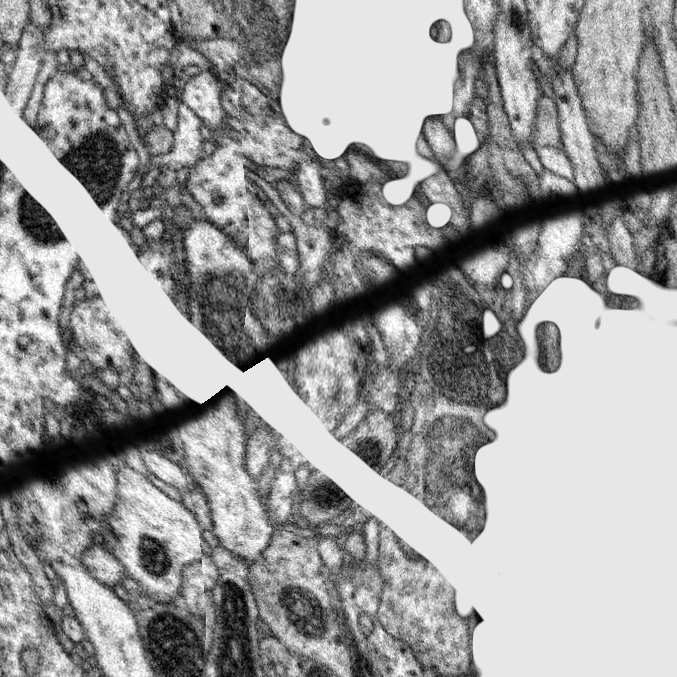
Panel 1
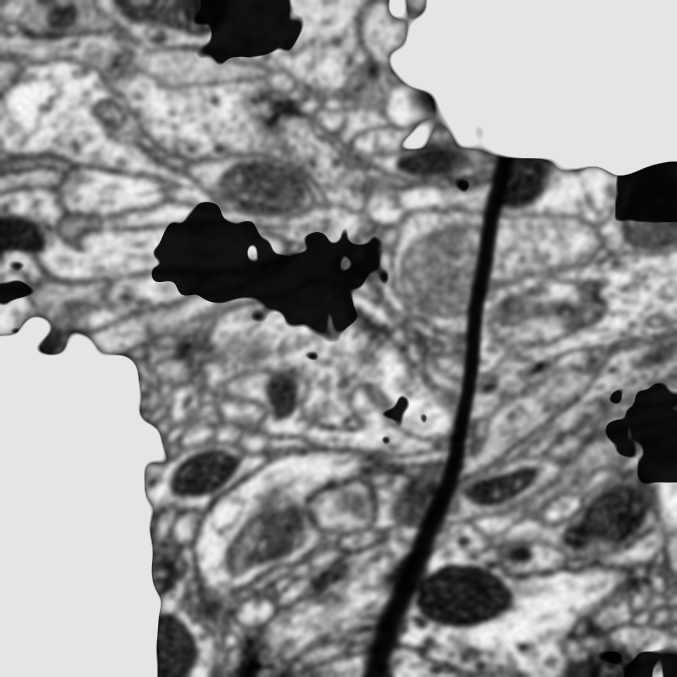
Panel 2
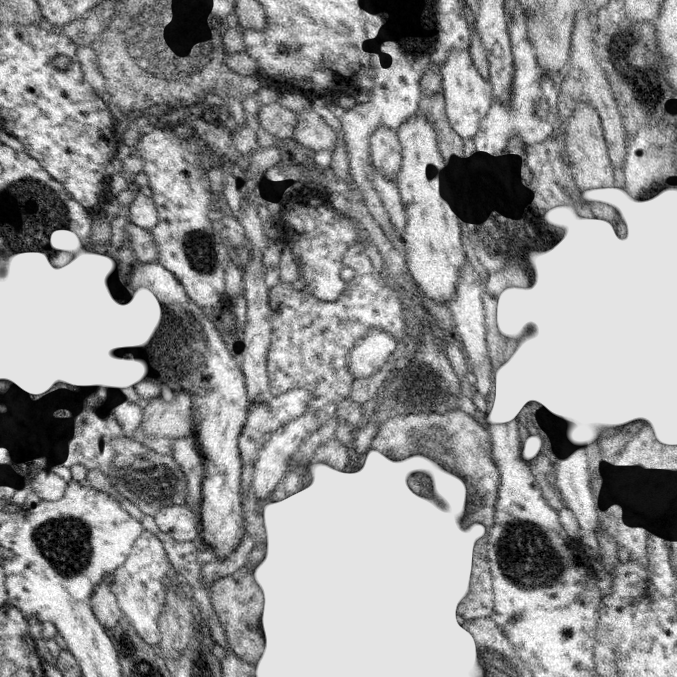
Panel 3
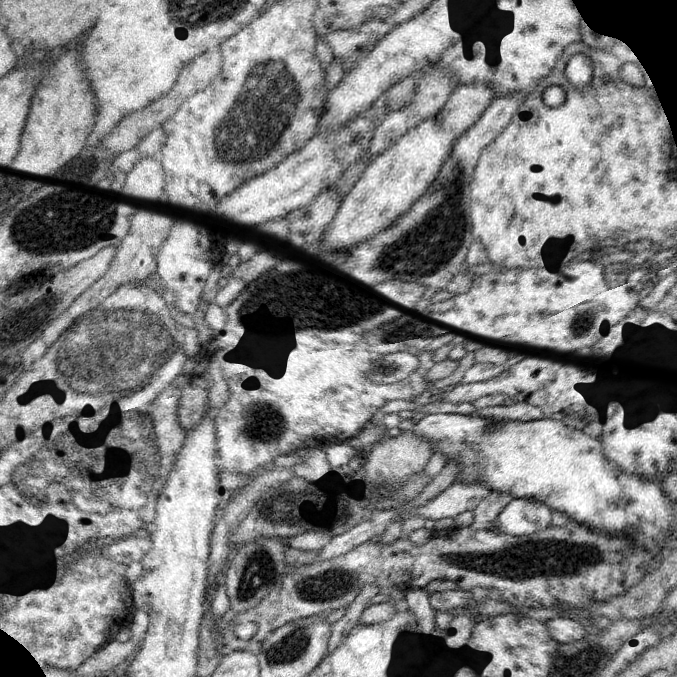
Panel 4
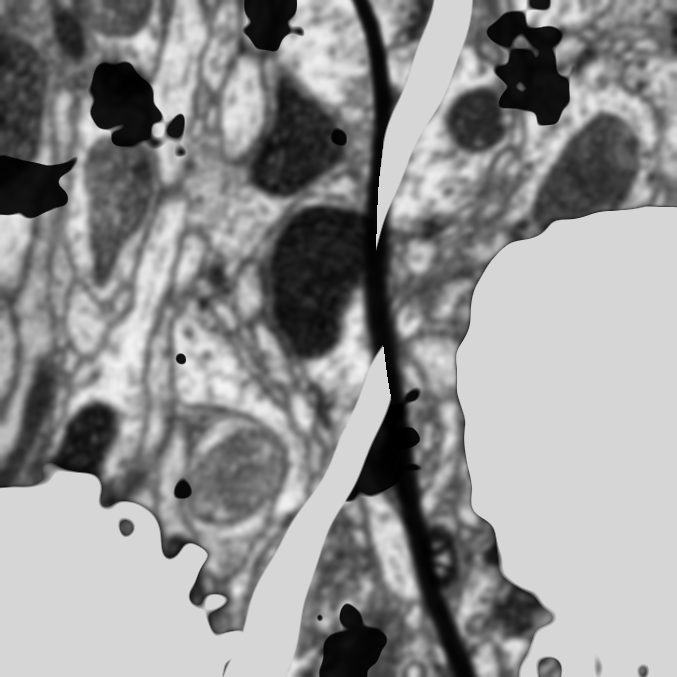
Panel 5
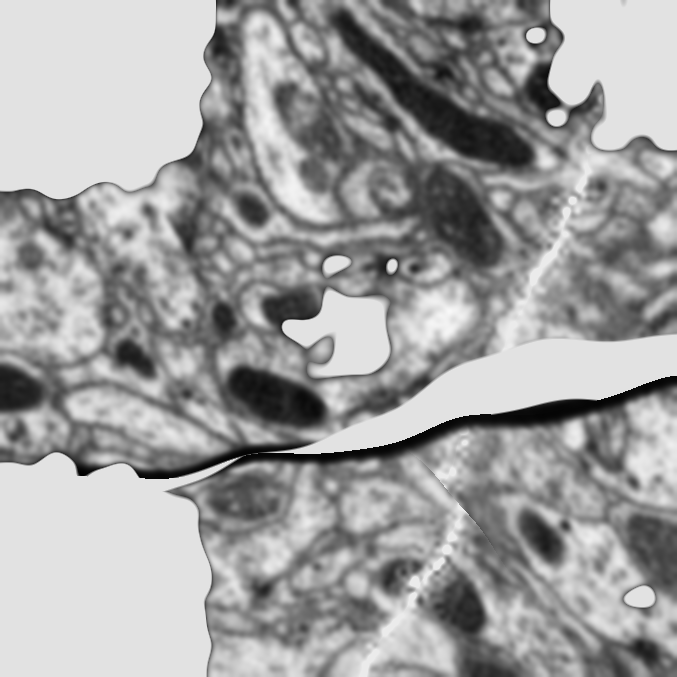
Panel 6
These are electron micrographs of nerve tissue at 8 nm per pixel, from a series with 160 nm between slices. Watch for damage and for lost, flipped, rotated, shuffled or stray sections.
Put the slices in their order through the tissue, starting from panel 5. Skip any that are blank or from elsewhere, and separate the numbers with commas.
5, 4, 6, 2, 3, 1

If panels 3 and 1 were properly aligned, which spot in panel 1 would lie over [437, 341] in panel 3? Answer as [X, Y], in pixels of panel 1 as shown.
[475, 306]

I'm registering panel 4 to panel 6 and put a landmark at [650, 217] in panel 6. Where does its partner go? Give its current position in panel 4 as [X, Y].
[194, 628]

